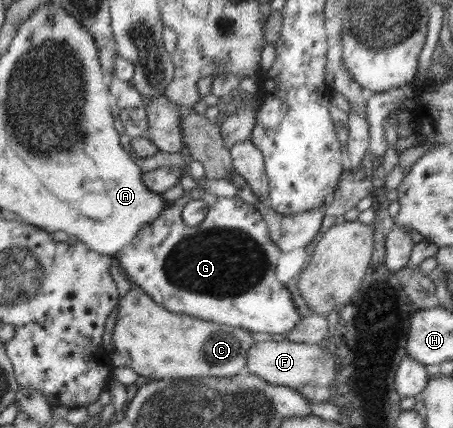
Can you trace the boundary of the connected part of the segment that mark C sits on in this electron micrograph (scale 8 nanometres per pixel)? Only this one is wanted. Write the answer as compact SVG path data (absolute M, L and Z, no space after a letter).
M136 285L118 302L117 322L113 328L113 367L130 368L138 375L150 380L171 380L172 378L221 378L231 377L247 368L247 350L255 346L251 332L239 327L203 321L197 317L169 312L165 306L157 305L147 293Z

